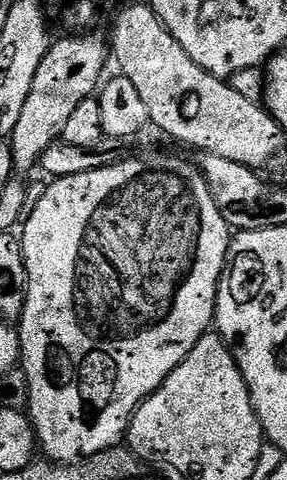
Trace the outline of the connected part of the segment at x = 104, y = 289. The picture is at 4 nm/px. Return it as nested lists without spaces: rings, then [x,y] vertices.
[[[140,156],[130,162],[122,160],[88,174],[76,174],[50,182],[46,193],[35,204],[33,201],[21,225],[20,239],[26,263],[26,301],[16,331],[22,347],[20,367],[27,375],[27,390],[30,392],[30,424],[38,437],[41,455],[46,455],[43,457],[47,461],[75,464],[83,456],[119,447],[126,439],[130,417],[137,408],[164,383],[176,366],[180,366],[180,362],[184,362],[184,358],[188,358],[192,346],[196,346],[196,342],[211,331],[218,305],[218,284],[228,267],[232,229],[224,222],[208,190],[206,177],[197,167],[178,156]]]

